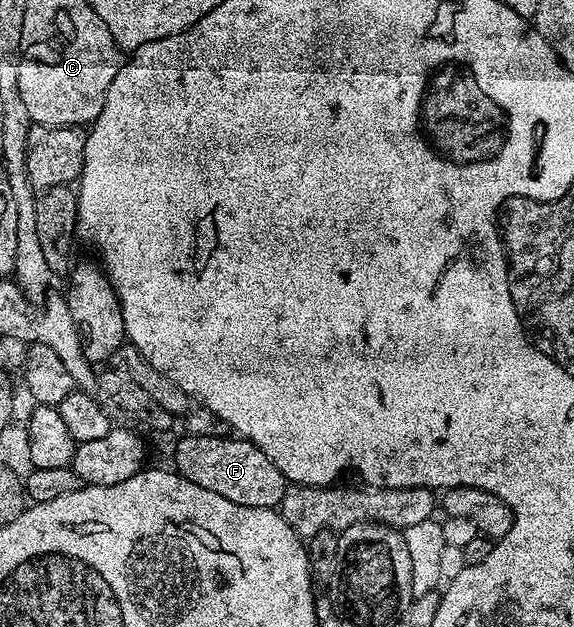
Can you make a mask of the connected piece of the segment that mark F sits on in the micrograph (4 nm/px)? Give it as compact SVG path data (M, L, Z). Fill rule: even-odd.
M236 435L227 437L191 437L182 436L177 450L173 453L176 472L186 477L191 483L199 483L199 487L207 487L207 491L215 491L215 495L223 495L223 499L231 499L231 503L243 503L243 507L267 507L277 509L280 506L287 488L287 482L279 467L259 451L251 442Z

